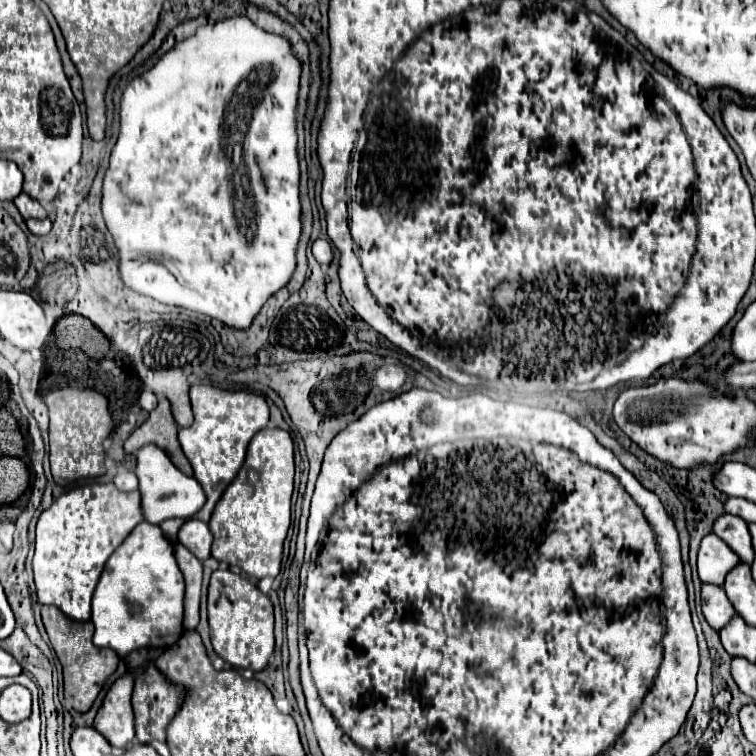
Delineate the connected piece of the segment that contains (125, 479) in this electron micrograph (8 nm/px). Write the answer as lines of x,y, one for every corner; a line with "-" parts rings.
120,469
114,477
114,485
120,489
120,491
134,491
138,487
138,479
132,471
126,471
126,469

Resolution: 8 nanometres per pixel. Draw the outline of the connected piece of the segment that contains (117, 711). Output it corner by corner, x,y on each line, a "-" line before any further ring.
130,673
116,679
94,719
94,729
102,733
112,747
126,747
134,739
134,713
130,705
132,685
134,675

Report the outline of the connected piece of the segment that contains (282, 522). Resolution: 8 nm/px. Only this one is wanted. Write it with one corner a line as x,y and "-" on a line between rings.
262,429
256,433
248,445
246,459
236,475
236,479
228,485
224,495
214,507
210,517
210,531
214,537
212,557
216,561
224,561
228,565
240,567
252,579
276,577
280,573
282,561
282,545
290,527
290,497
294,487
294,445
292,437
284,429

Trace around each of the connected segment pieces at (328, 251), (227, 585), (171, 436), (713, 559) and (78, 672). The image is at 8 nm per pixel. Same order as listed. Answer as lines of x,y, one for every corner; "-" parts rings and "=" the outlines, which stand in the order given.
318,239
312,245
312,253
320,265
330,265
332,263
332,247
330,243
324,239
=
214,571
208,585
208,623
214,651
232,667
262,671
274,651
274,613
270,599
254,581
230,571
=
160,397
158,407
150,413
150,417
124,441
124,451
136,453
142,445
154,443
166,451
166,455
172,459
174,465
178,465
182,473
192,475
192,467
184,457
176,435
178,435
178,425
170,413
170,401
166,397
=
708,533
698,549
698,575
702,583
724,585
726,573
740,561
740,557
714,533
=
42,605
42,623
50,637
50,643
56,651
58,661
64,671
64,699
76,711
88,711
98,697
106,677
110,677
118,667
118,655
110,649
100,649
92,643
94,625
92,621
72,621
58,607

